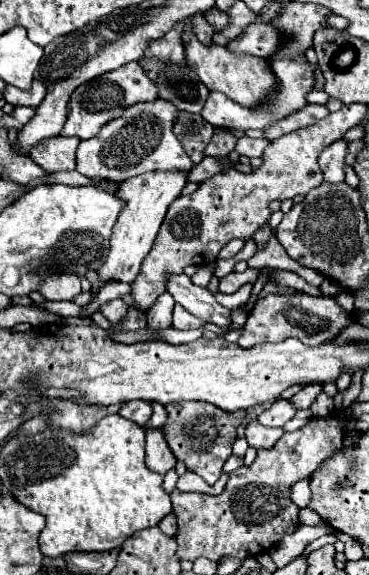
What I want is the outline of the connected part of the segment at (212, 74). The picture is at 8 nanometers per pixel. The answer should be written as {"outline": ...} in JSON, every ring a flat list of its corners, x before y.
{"outline":[[186,30,182,38,186,38,186,62,200,76,200,80,206,84,208,90,218,90,226,94,230,100,238,102,240,106,252,108,260,104,266,98,266,94,270,94,276,88,274,74,270,72,270,68,262,58,254,58,248,54,246,56,230,54,226,46,218,46,214,42,210,46,202,46,202,42,198,42,198,38,194,36,194,30]]}

